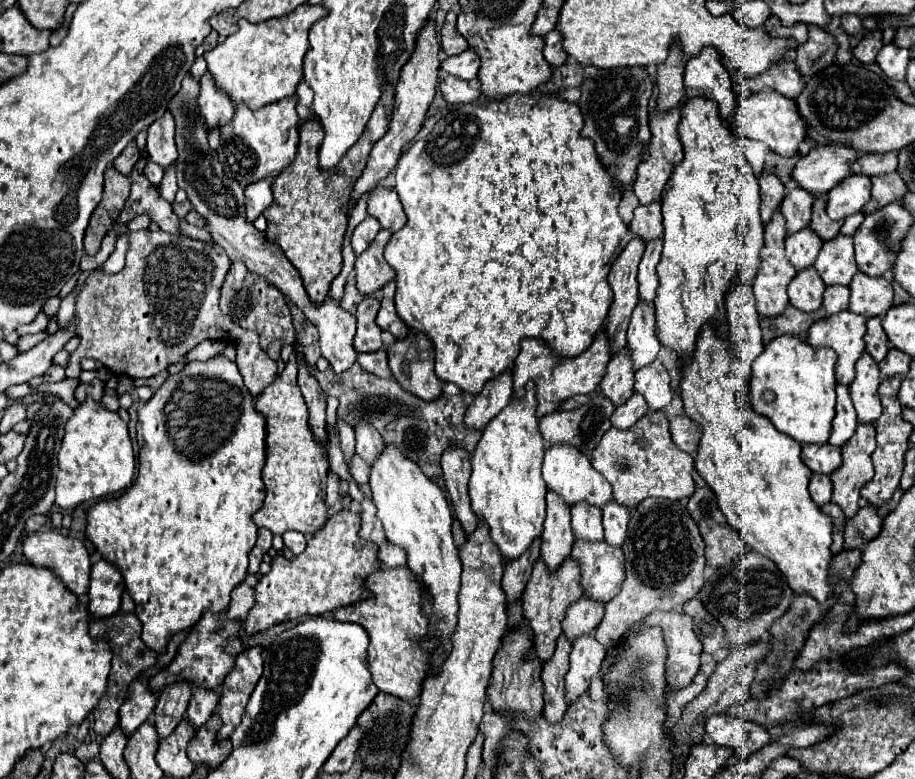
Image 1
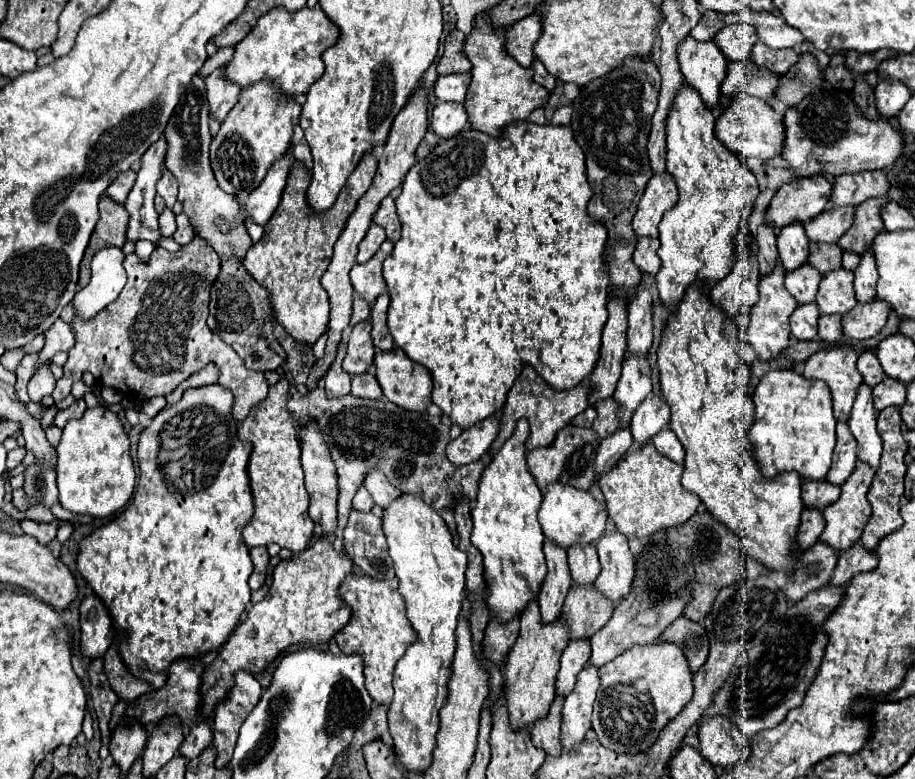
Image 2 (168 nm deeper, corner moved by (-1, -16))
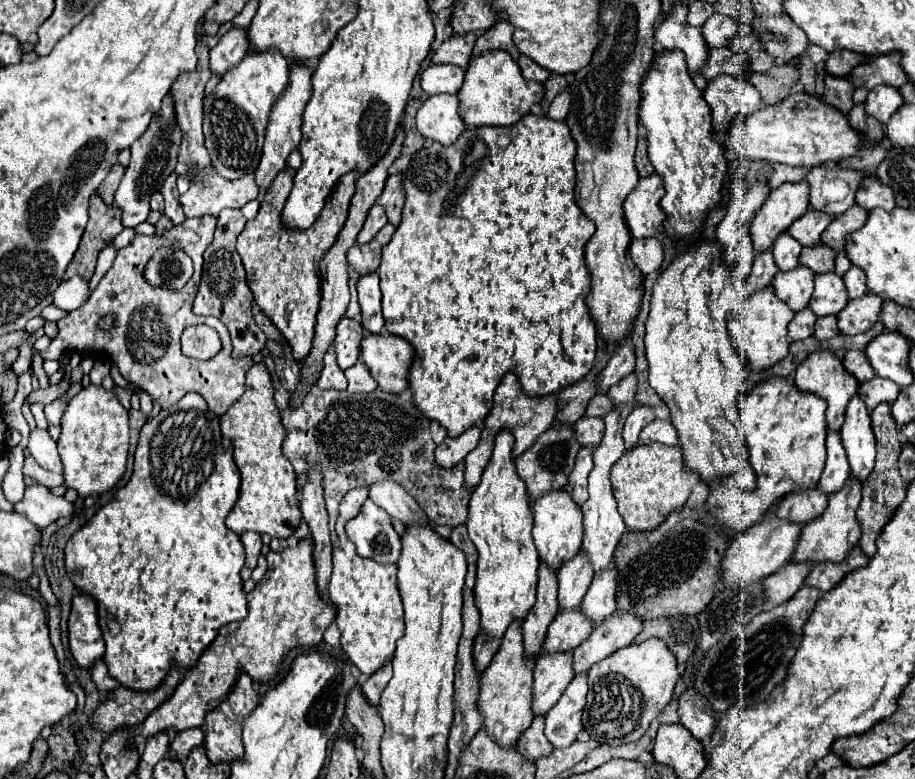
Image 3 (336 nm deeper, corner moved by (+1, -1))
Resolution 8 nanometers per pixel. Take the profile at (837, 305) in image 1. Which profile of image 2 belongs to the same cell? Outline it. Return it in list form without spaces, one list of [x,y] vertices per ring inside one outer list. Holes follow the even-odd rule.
[[[821,316],[819,320],[819,338],[825,342],[841,340],[841,318],[839,316]]]

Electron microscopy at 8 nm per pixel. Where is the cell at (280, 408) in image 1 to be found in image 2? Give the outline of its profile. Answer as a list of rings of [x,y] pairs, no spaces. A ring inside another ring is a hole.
[[[279,378],[275,386],[269,386],[267,398],[255,404],[247,418],[237,426],[239,440],[249,442],[253,446],[247,464],[247,474],[253,492],[255,512],[251,522],[243,528],[243,542],[247,544],[247,548],[267,546],[275,542],[281,548],[299,554],[307,548],[315,524],[307,514],[309,494],[303,482],[297,426],[291,414],[287,412],[287,392],[289,382],[285,378]]]

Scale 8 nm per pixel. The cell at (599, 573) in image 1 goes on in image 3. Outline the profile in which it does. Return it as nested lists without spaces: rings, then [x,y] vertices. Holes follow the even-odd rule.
[[[581,607],[577,609],[559,609],[553,623],[547,629],[547,637],[543,643],[545,653],[571,651],[579,643],[583,643],[593,631],[593,621],[585,621],[585,613]]]

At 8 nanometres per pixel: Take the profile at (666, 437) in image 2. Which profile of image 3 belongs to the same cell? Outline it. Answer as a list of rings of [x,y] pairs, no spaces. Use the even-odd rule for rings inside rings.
[[[655,419],[651,421],[639,435],[639,443],[665,443],[665,445],[677,445],[677,433],[669,419]]]

